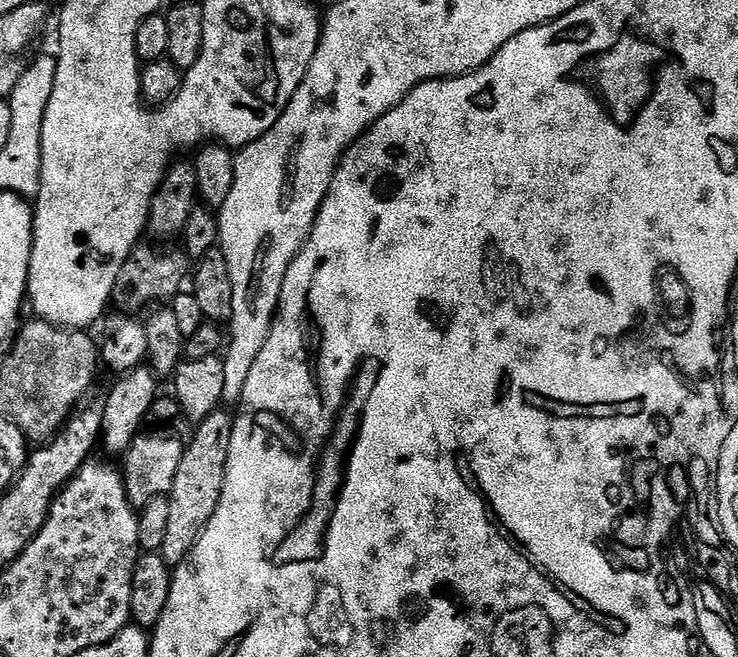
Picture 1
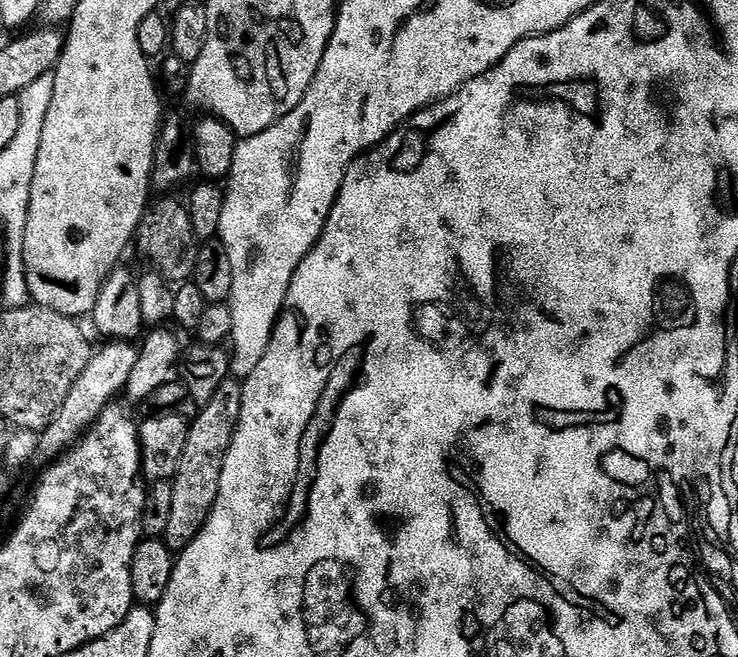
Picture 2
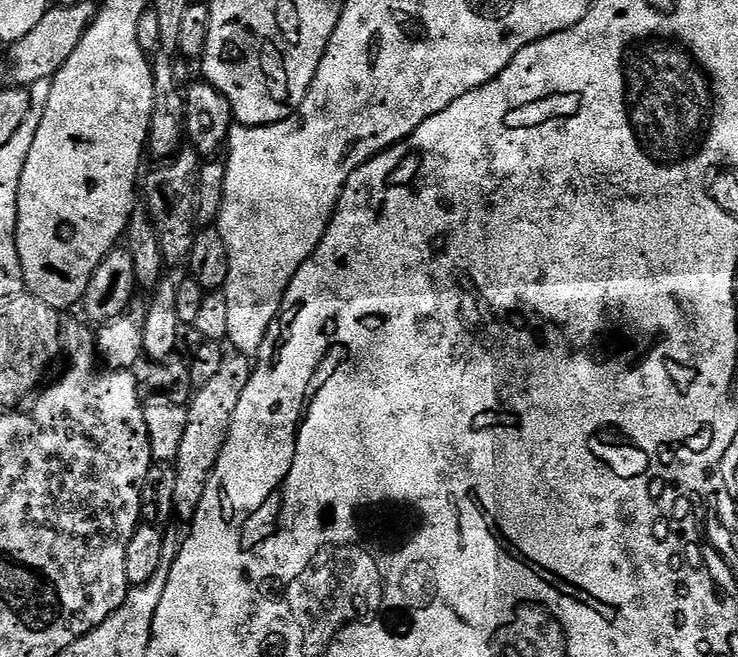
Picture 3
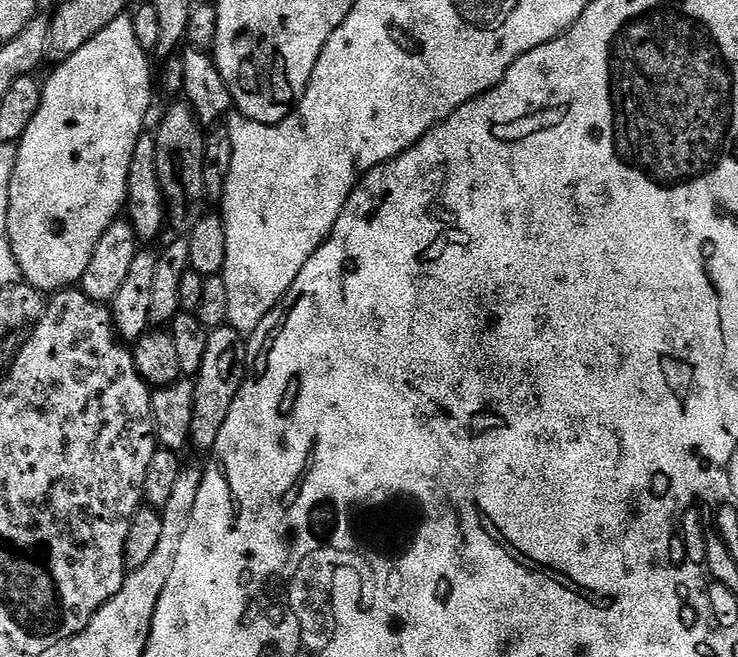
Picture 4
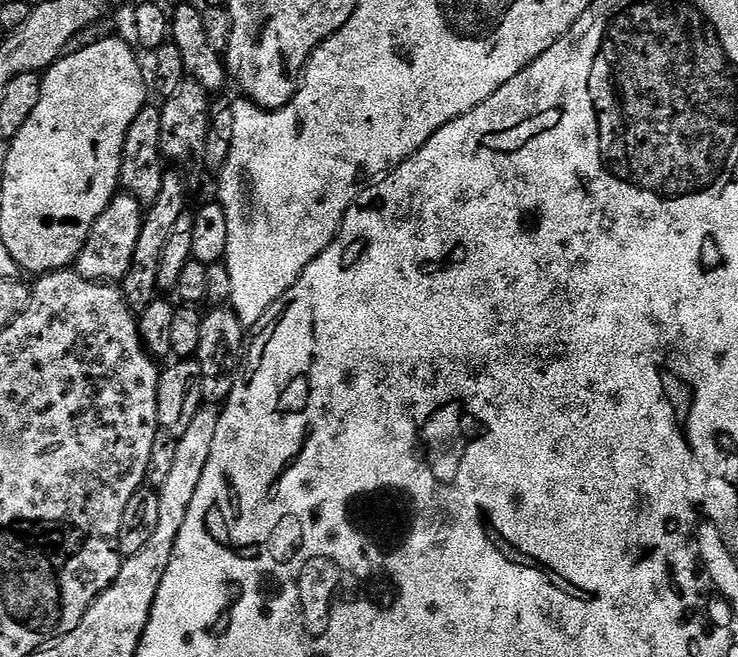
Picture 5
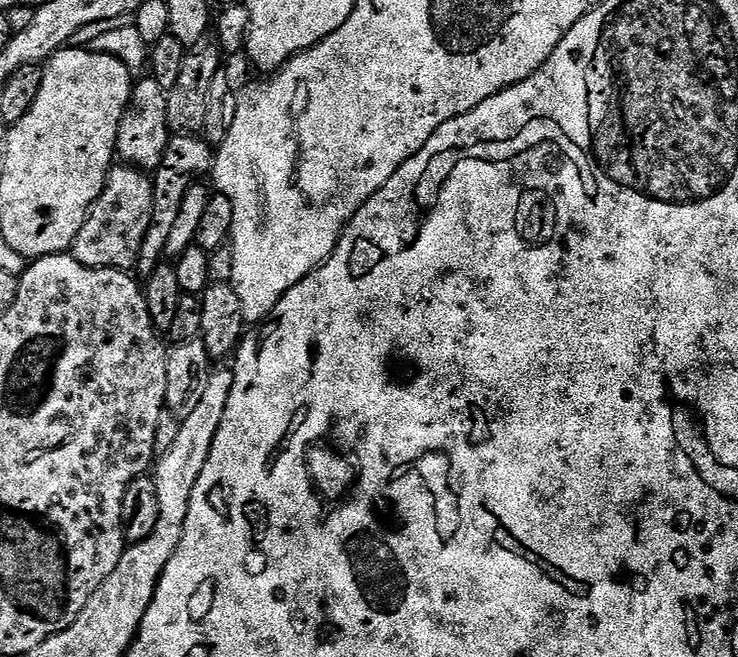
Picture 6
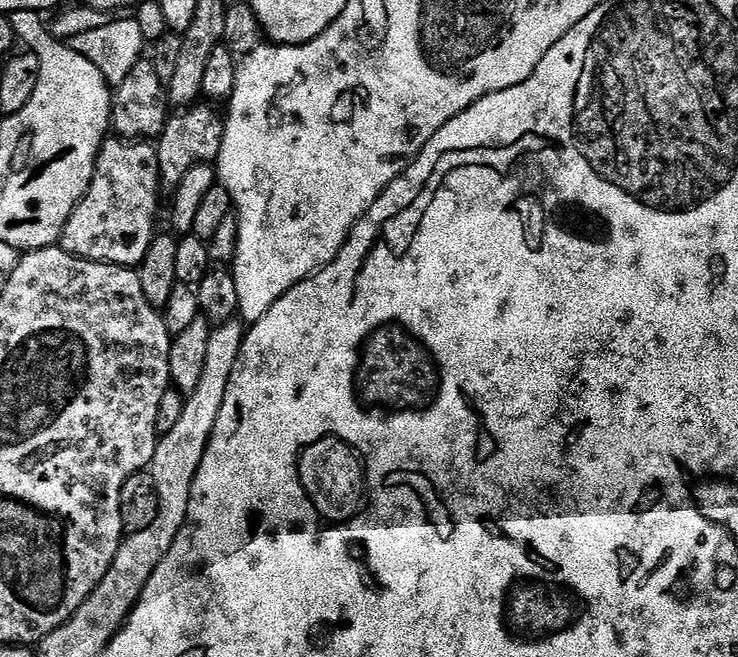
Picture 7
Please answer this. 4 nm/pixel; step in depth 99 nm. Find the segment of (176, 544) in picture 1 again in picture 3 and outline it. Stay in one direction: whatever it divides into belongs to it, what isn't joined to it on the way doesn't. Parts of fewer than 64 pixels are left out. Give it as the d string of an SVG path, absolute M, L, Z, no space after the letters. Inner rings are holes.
M229 351L222 358L222 364L218 366L214 378L199 385L191 393L192 401L187 401L186 435L182 438L182 447L178 449L178 458L174 462L178 474L174 490L177 521L191 522L196 516L202 494L206 494L206 482L210 482L210 474L214 474L214 466L222 454L222 446L226 446L228 441L230 422L234 422L234 410L238 410L238 398L242 398L242 390L246 390L246 382L250 382L252 365L253 361L241 352Z

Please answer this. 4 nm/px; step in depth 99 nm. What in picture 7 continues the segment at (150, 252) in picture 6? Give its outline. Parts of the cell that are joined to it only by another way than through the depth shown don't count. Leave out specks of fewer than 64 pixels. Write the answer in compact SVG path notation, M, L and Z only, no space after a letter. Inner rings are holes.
M197 102L190 108L176 110L169 115L162 134L155 141L160 182L165 189L175 190L196 164L214 162L220 157L225 117L221 113L219 116L211 107L215 108L211 103Z

